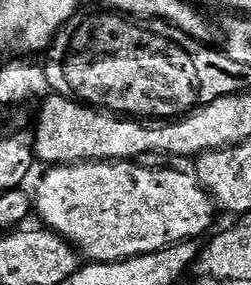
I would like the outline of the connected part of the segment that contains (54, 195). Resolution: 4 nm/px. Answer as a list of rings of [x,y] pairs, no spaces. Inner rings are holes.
[[[84,161],[77,165],[55,165],[45,170],[42,182],[38,185],[38,197],[36,193],[36,213],[42,216],[41,224],[47,230],[58,234],[77,250],[87,262],[110,265],[114,261],[123,261],[129,257],[139,257],[155,253],[161,249],[167,249],[169,245],[175,245],[181,241],[192,241],[201,238],[201,233],[211,232],[210,224],[214,221],[216,206],[214,198],[206,192],[206,189],[199,183],[197,176],[193,172],[181,173],[176,167],[166,169],[145,169],[135,164],[134,161]]]

